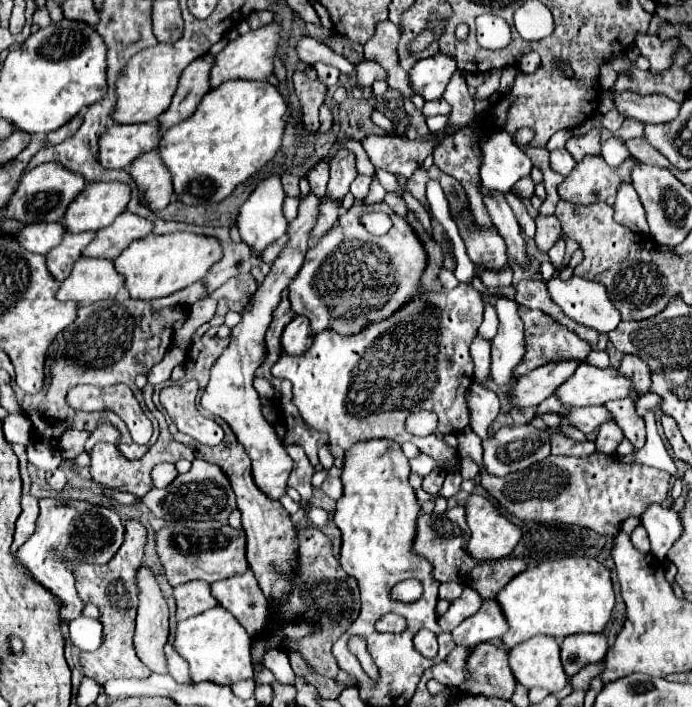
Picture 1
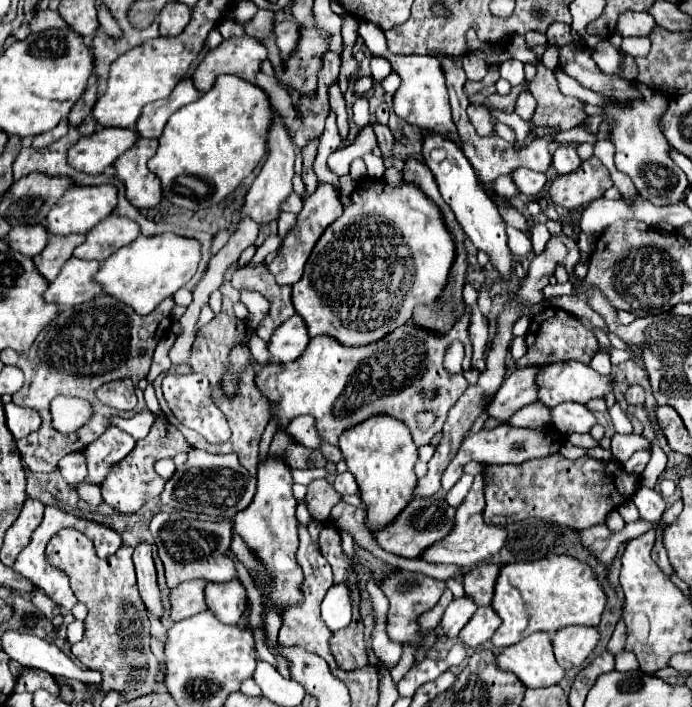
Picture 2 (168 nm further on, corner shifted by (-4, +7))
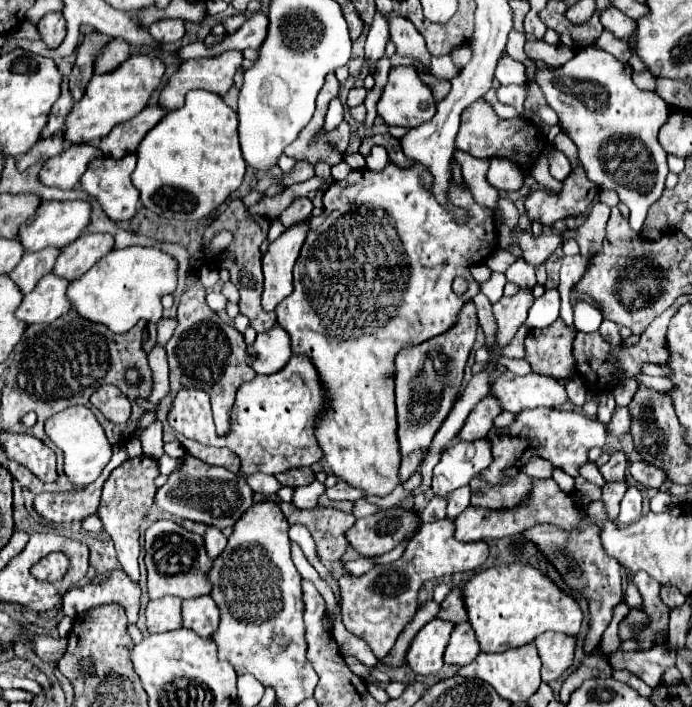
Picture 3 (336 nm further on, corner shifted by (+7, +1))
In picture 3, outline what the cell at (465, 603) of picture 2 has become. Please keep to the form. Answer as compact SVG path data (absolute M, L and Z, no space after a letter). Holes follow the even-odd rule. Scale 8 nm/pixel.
M433 619L427 623L411 643L407 653L407 665L417 675L435 675L443 667L443 651L447 647L453 623Z

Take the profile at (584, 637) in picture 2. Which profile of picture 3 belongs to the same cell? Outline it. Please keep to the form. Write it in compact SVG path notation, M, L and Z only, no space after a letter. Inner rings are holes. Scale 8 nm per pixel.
M541 633L537 635L533 643L537 645L539 657L543 661L541 679L545 683L559 679L561 673L571 667L573 651L575 651L575 637L563 635L563 633Z

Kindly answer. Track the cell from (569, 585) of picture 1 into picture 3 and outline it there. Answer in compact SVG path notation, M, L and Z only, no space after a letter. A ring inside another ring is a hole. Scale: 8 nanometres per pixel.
M495 565L475 573L461 587L469 623L483 653L501 653L533 643L545 631L577 635L581 629L581 609L549 577L529 565Z

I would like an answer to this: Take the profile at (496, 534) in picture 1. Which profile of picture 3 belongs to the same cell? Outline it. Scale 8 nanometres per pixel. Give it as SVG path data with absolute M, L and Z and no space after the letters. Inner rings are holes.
M435 521L435 523L423 523L417 529L417 535L409 541L403 557L391 565L375 565L365 575L349 575L345 573L339 579L341 587L341 613L343 613L343 625L357 637L361 637L377 659L383 659L389 649L395 645L397 635L403 631L407 621L415 615L419 603L417 603L417 591L421 585L433 577L473 571L479 565L487 561L489 549L485 541L477 543L461 543L453 537L455 525L453 521Z

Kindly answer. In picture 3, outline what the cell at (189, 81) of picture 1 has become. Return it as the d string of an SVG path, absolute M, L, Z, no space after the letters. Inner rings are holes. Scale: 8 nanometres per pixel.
M159 105L155 107L147 107L141 113L137 113L133 119L119 123L117 127L113 127L113 131L101 139L99 149L103 155L109 155L113 159L121 159L127 153L137 151L141 139L155 127L155 123L161 121L161 117L167 111L163 111Z

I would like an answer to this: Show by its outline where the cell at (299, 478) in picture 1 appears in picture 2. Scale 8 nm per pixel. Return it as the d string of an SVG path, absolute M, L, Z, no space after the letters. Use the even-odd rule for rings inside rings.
M314 479L308 485L308 493L306 493L306 503L310 509L310 515L316 523L326 523L330 517L332 507L340 501L340 495L334 491L334 487L330 483L326 483L324 479Z

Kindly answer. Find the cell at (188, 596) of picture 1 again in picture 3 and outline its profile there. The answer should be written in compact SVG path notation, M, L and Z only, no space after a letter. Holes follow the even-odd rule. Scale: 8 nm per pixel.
M163 597L149 601L145 609L145 623L149 633L165 633L181 627L181 599Z

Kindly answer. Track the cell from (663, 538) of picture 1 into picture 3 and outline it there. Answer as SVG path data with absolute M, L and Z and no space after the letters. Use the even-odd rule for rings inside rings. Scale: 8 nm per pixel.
M631 485L621 501L621 513L619 513L619 521L623 521L625 525L631 521L637 521L641 517L641 491L639 487Z

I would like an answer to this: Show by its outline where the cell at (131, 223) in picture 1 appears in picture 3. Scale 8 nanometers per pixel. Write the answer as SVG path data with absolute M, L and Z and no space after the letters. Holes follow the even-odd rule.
M83 233L65 249L61 249L53 273L75 281L87 273L101 257L113 249L113 237L109 233Z

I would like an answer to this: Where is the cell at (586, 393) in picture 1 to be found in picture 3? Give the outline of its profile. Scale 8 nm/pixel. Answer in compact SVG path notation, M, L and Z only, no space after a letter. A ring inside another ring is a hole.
M505 371L493 379L491 395L499 399L503 411L511 413L537 407L559 407L563 401L567 401L565 385L539 373L515 375Z

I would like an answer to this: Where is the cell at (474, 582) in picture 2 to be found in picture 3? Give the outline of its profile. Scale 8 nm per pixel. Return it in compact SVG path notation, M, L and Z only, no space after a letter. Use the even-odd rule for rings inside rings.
M455 587L447 597L445 601L441 603L441 611L439 615L435 615L437 619L441 621L449 621L449 623L463 623L467 621L467 613L465 613L465 603L463 603L463 595L461 595L461 589Z

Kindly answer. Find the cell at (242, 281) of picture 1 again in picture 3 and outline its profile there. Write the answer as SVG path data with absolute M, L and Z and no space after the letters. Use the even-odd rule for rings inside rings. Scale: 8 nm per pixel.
M297 223L283 231L263 255L263 275L265 289L261 295L261 305L265 311L273 311L285 297L293 293L293 265L299 257L301 245L307 237L309 223Z

